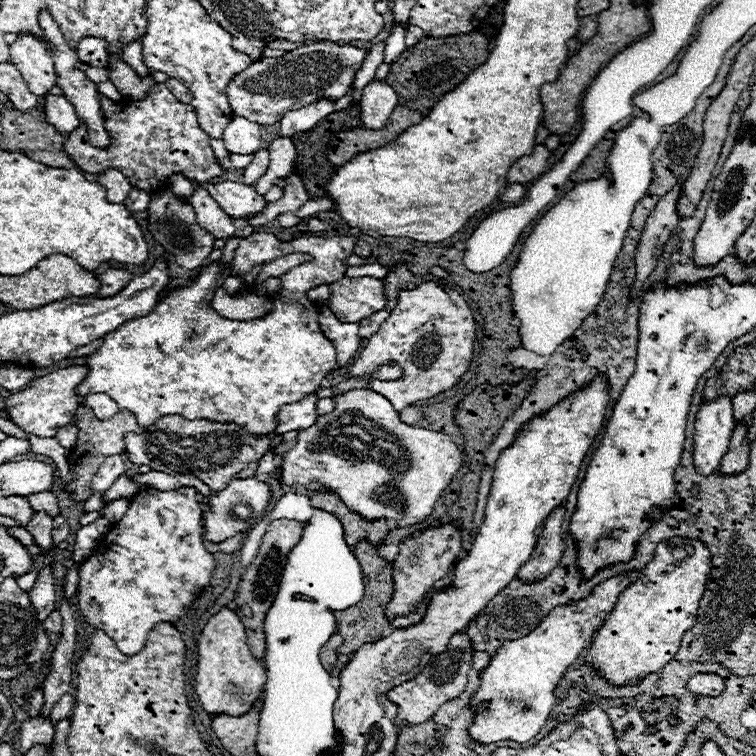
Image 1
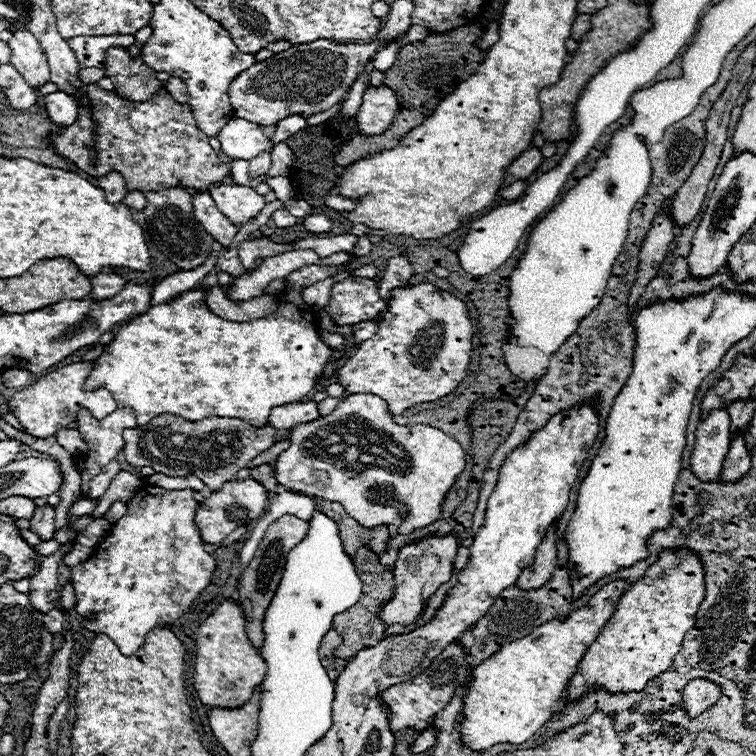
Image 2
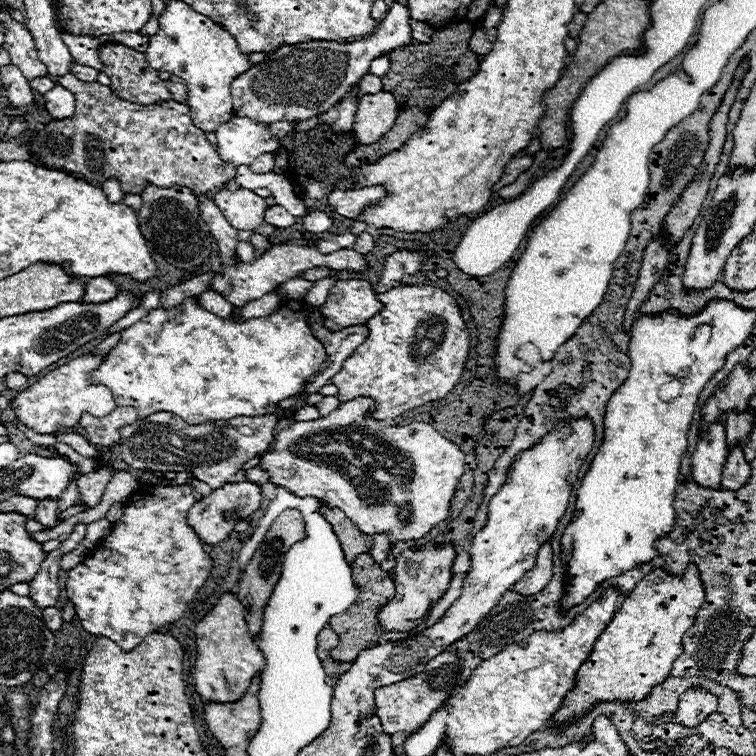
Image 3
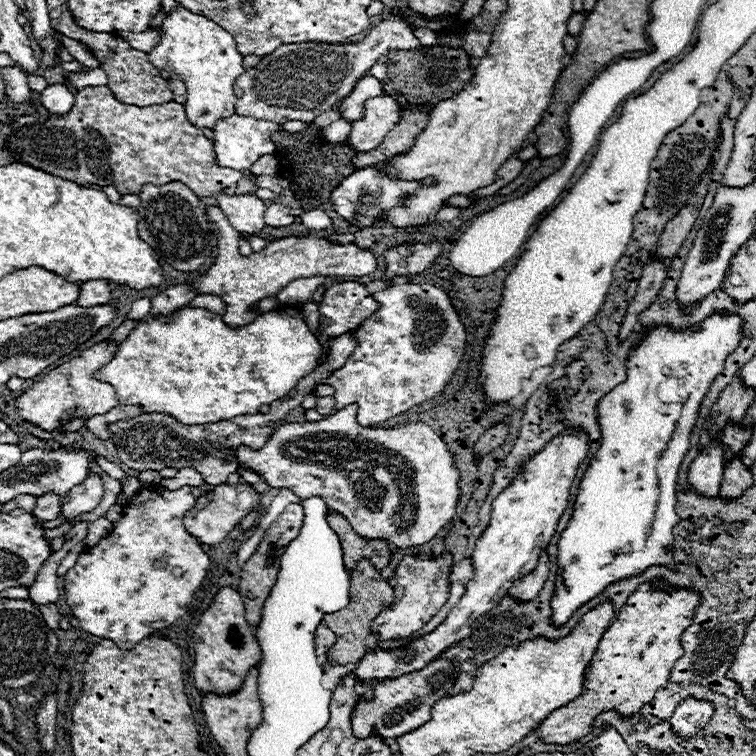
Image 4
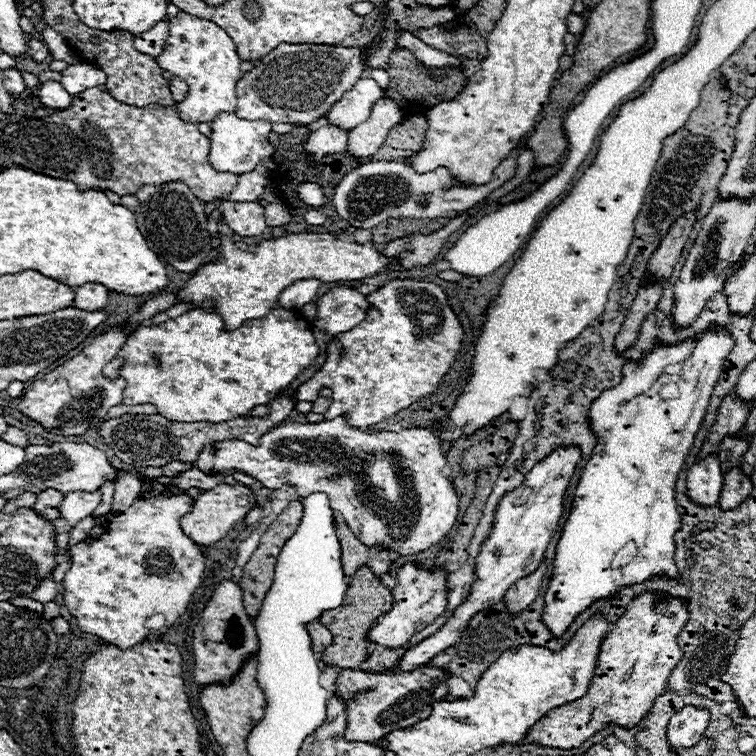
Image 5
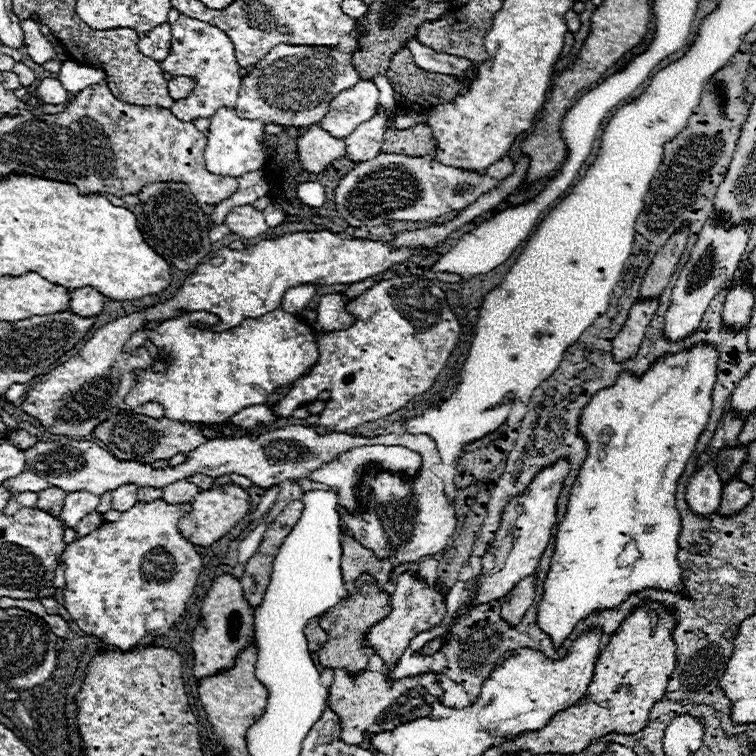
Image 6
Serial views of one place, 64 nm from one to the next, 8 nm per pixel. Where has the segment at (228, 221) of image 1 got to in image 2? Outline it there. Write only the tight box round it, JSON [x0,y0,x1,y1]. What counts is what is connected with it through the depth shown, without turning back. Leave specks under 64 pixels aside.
[194,192,238,248]

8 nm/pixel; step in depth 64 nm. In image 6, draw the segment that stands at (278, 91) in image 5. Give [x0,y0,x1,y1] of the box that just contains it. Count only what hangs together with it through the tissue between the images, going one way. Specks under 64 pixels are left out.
[236,44,358,128]

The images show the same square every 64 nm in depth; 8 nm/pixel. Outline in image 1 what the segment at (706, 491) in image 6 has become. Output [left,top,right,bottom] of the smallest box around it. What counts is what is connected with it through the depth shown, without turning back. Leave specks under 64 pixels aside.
[692,396,734,476]

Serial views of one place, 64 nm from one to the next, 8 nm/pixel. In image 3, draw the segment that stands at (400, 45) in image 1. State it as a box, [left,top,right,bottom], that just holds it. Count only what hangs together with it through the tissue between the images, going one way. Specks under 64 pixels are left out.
[370,54,390,76]

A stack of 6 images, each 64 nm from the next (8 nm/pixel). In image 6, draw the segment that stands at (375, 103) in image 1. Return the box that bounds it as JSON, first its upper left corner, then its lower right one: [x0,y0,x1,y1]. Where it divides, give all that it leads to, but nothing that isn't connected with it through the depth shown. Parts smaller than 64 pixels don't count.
[346,112,386,162]

